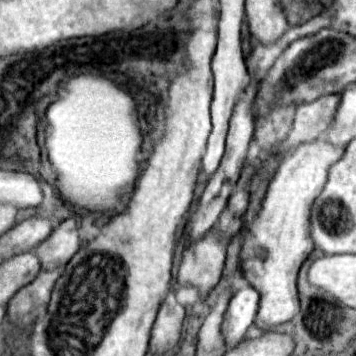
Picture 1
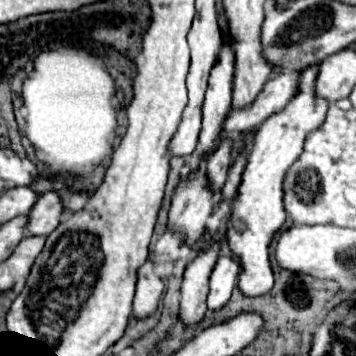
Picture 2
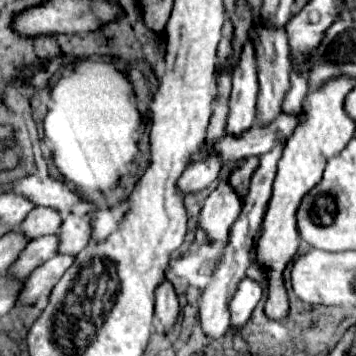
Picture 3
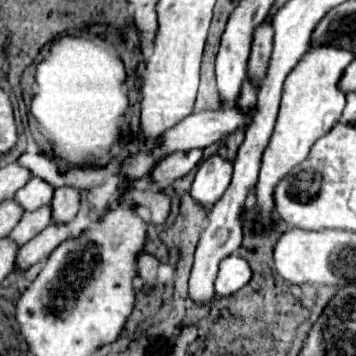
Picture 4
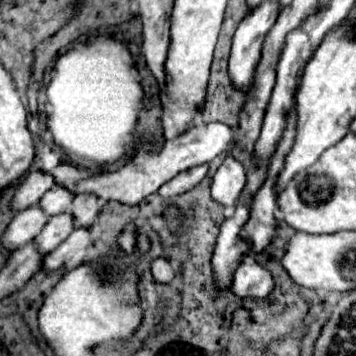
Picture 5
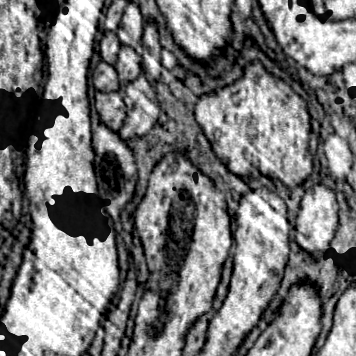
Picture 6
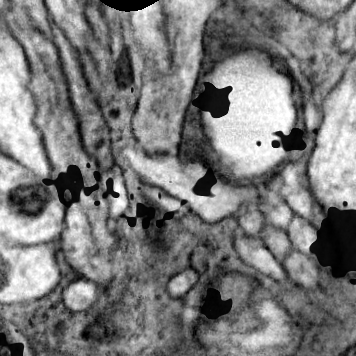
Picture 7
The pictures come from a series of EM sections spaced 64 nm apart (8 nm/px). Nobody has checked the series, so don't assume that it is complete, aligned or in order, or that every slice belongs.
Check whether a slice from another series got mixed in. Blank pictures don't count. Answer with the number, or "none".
6

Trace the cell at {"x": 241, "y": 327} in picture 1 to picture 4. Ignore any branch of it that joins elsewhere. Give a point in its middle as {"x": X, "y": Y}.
{"x": 234, "y": 273}

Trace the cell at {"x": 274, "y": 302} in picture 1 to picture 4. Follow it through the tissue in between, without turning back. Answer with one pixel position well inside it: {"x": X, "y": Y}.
{"x": 311, "y": 104}

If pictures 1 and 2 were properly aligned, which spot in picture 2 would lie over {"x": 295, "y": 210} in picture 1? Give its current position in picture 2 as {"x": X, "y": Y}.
{"x": 273, "y": 182}

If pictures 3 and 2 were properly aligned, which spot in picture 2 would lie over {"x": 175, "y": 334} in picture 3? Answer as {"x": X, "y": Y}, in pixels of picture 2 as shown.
{"x": 155, "y": 308}

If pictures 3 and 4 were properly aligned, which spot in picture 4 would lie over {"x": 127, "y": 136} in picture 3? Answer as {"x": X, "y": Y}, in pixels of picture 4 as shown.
{"x": 115, "y": 115}

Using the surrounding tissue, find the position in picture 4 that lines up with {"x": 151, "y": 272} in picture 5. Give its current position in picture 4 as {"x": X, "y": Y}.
{"x": 134, "y": 261}

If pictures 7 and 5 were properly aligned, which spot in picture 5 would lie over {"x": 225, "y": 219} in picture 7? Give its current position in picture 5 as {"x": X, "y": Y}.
{"x": 115, "y": 201}

